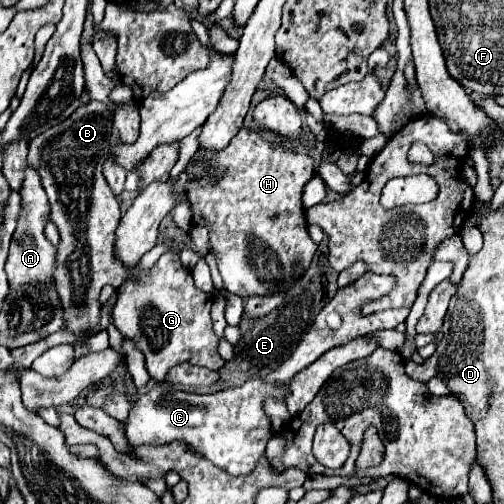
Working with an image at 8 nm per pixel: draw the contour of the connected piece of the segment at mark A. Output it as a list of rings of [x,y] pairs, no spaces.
[[[31,165],[25,167],[25,179],[23,179],[23,187],[21,187],[19,195],[21,195],[19,223],[17,223],[17,229],[13,233],[11,247],[9,247],[9,257],[7,257],[7,263],[5,263],[9,285],[11,285],[11,289],[23,289],[23,287],[29,287],[29,285],[47,287],[47,285],[53,283],[57,249],[47,241],[47,237],[43,233],[45,225],[49,221],[49,201],[47,201],[47,195],[43,191],[39,173]]]

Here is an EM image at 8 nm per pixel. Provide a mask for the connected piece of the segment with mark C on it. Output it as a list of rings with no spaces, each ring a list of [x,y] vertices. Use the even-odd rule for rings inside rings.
[[[249,379],[241,387],[227,389],[213,395],[197,395],[175,389],[165,389],[161,383],[149,393],[141,395],[125,423],[129,441],[137,445],[165,445],[171,441],[185,441],[191,449],[231,475],[251,473],[257,459],[265,453],[271,423],[263,413],[265,397],[273,395],[285,399],[289,385],[267,385],[261,379]]]

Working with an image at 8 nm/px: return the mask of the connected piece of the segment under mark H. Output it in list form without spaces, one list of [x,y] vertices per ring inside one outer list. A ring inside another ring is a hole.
[[[241,127],[241,131],[223,151],[197,153],[187,163],[187,173],[187,201],[193,213],[191,223],[195,227],[207,227],[209,251],[215,256],[227,291],[247,299],[253,295],[269,295],[289,289],[293,285],[293,265],[299,263],[303,269],[307,269],[317,251],[317,245],[307,235],[305,207],[301,203],[303,187],[315,175],[315,159],[291,149],[283,149],[281,145],[271,145],[257,129]]]

